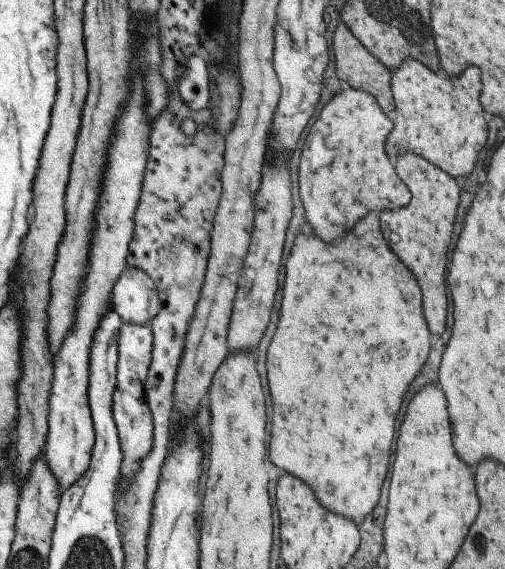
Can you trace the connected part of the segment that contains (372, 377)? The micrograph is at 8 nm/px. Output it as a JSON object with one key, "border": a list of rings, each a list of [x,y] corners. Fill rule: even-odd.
{"border":[[[369,213],[367,217],[363,217],[343,239],[339,239],[335,245],[325,245],[323,241],[319,241],[317,237],[303,237],[303,235],[299,235],[297,239],[295,239],[295,243],[293,243],[293,247],[291,247],[291,253],[289,253],[289,259],[283,260],[283,264],[285,265],[285,273],[283,273],[283,289],[281,289],[281,305],[279,305],[279,321],[277,321],[277,347],[271,347],[271,353],[273,353],[273,357],[269,355],[269,363],[267,363],[267,371],[269,371],[269,401],[273,401],[273,413],[269,413],[271,417],[269,417],[269,425],[271,425],[271,439],[269,439],[269,461],[277,467],[277,469],[281,469],[283,473],[289,473],[289,475],[293,475],[293,477],[297,477],[297,479],[301,479],[303,483],[307,483],[309,485],[309,489],[313,491],[313,495],[315,495],[315,499],[325,507],[327,511],[331,513],[337,513],[337,515],[343,515],[343,517],[349,517],[349,519],[353,519],[353,521],[357,521],[359,524],[359,519],[361,517],[365,517],[375,505],[377,505],[377,497],[379,497],[379,487],[383,485],[383,481],[385,481],[385,473],[387,473],[387,467],[389,467],[389,447],[391,447],[391,441],[393,441],[393,435],[395,435],[395,427],[393,427],[393,423],[395,423],[395,417],[397,417],[397,413],[399,413],[399,407],[401,407],[401,401],[403,401],[403,395],[405,395],[405,391],[407,391],[407,387],[409,387],[409,383],[413,381],[413,377],[419,373],[419,369],[421,369],[421,365],[423,365],[423,361],[425,361],[425,357],[427,357],[427,353],[429,353],[429,331],[427,331],[427,327],[425,327],[425,321],[423,321],[423,313],[421,313],[421,293],[419,293],[419,287],[417,287],[417,283],[413,281],[413,275],[405,269],[405,265],[401,265],[401,261],[397,261],[397,257],[387,249],[387,245],[385,245],[385,241],[383,241],[383,237],[381,237],[381,233],[379,233],[379,227],[377,227],[377,217],[375,217],[375,213]],[[335,369],[343,369],[345,371],[345,383],[339,383],[339,405],[333,405],[333,407],[339,407],[337,411],[339,413],[333,413],[333,421],[335,423],[339,423],[339,429],[331,429],[331,421],[329,421],[329,417],[327,419],[319,419],[319,375],[327,375],[327,379],[329,381],[333,381],[333,377],[329,375],[331,371],[335,371]]]}

